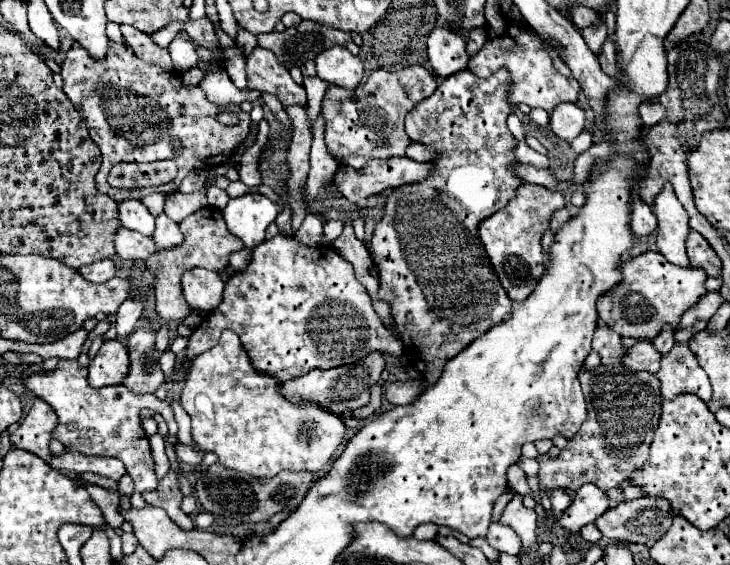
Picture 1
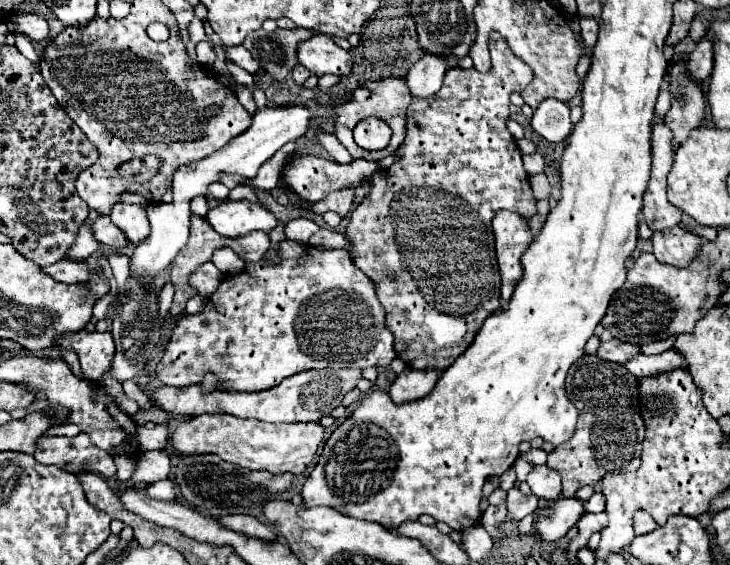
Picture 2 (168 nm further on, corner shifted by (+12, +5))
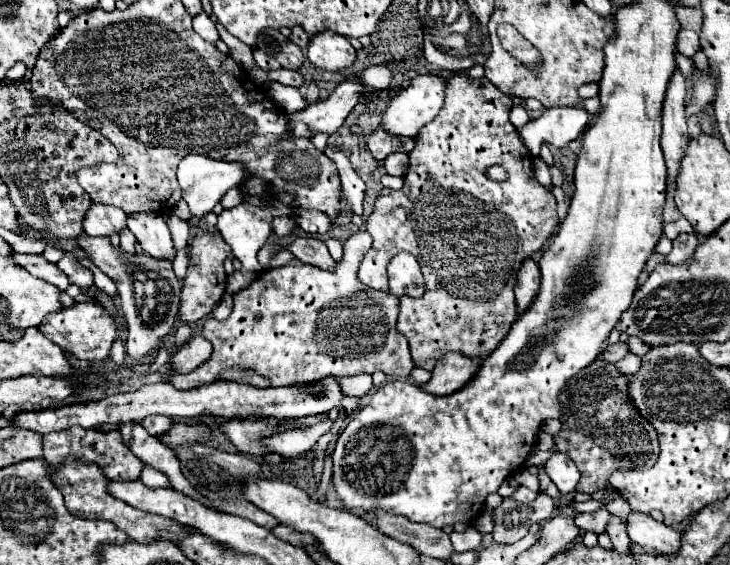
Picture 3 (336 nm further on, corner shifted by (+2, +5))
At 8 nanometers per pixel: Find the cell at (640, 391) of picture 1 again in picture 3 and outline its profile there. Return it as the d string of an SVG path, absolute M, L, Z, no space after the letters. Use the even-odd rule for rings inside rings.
M598 358L582 372L578 372L564 388L560 402L564 408L566 426L554 438L558 452L570 456L578 466L582 478L578 492L600 492L608 486L614 470L648 470L658 460L658 436L652 424L642 418L628 396L630 376L622 374L614 364ZM578 450L584 450L580 454Z

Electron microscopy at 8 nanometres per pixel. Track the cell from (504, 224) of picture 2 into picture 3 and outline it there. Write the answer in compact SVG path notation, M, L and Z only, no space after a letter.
M528 258L520 270L518 270L518 282L516 282L516 306L518 310L526 310L530 302L534 300L540 286L540 270L532 258Z

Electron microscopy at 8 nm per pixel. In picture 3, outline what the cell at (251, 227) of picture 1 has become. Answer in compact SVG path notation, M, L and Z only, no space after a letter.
M242 202L242 204L234 206L234 208L224 210L218 216L216 226L218 226L222 238L230 244L234 256L242 262L242 272L244 274L232 274L232 276L228 276L228 282L226 282L226 292L236 294L238 290L242 290L244 286L250 284L250 276L256 276L258 272L262 272L262 266L256 260L256 254L266 244L266 240L268 240L268 236L272 232L272 214L270 214L270 210L266 206L252 206L248 202Z

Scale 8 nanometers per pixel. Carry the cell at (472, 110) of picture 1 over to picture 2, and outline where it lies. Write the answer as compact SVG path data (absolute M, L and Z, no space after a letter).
M496 32L490 34L490 54L492 54L492 68L488 74L480 74L476 70L462 70L462 68L450 68L444 76L444 84L440 92L428 100L412 100L408 106L408 132L404 146L398 150L398 160L388 168L380 170L372 176L372 186L364 200L358 204L358 208L350 216L350 224L344 232L344 236L350 240L348 252L352 256L352 262L356 268L360 268L366 276L370 276L376 282L378 288L378 298L386 310L386 326L394 334L394 348L400 360L406 362L410 368L430 368L434 366L436 370L446 370L464 350L474 342L474 336L482 328L484 320L498 312L502 308L500 304L500 270L498 270L498 260L496 260L496 250L494 250L494 232L492 232L492 218L496 216L498 210L510 210L522 216L524 220L530 220L538 210L536 210L536 198L532 194L528 174L522 166L522 154L516 146L514 136L506 128L508 120L508 106L510 106L510 94L524 90L532 78L534 72L528 64L524 64L520 58L514 56L514 52L508 48L508 42Z

